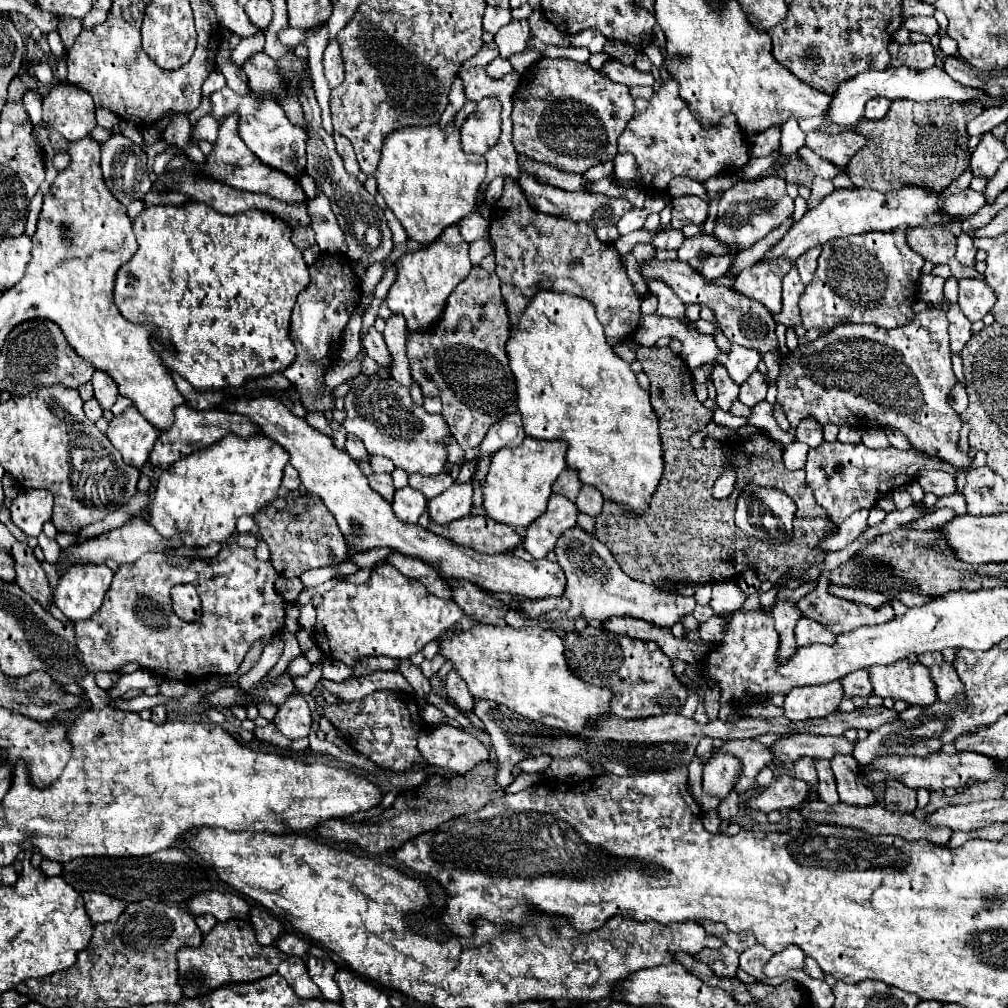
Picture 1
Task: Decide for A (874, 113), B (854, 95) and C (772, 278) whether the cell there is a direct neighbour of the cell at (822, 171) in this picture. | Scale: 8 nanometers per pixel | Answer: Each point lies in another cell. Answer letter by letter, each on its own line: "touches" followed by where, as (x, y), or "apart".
A: apart
B: apart
C: apart

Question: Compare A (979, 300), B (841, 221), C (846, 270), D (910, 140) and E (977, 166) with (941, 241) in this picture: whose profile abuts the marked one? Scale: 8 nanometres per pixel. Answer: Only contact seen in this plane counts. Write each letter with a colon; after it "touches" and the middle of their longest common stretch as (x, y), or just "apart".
A: touches (971, 277)
B: touches (916, 226)
C: touches (911, 247)
D: apart
E: apart

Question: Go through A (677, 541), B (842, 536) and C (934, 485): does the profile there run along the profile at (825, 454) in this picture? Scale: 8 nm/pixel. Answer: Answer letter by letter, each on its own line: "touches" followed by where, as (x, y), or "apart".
A: touches (816, 500)
B: touches (853, 513)
C: touches (934, 469)

